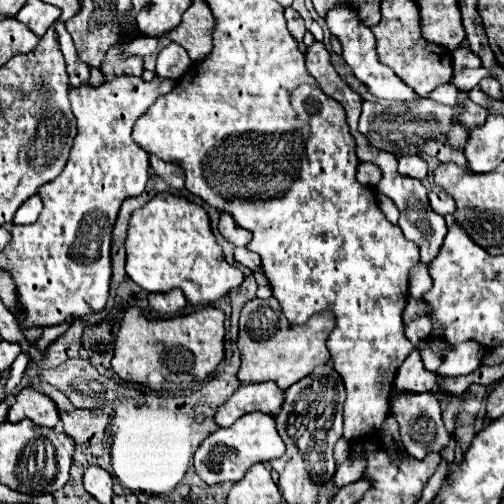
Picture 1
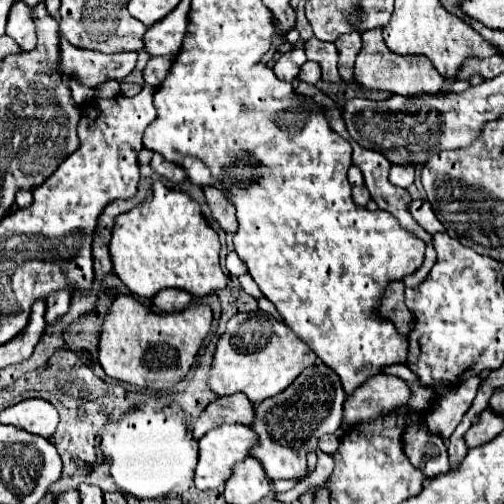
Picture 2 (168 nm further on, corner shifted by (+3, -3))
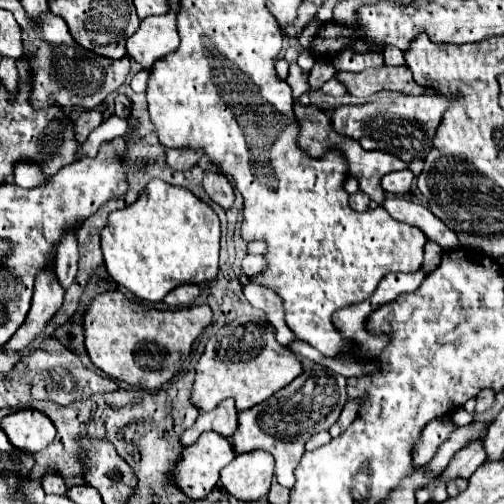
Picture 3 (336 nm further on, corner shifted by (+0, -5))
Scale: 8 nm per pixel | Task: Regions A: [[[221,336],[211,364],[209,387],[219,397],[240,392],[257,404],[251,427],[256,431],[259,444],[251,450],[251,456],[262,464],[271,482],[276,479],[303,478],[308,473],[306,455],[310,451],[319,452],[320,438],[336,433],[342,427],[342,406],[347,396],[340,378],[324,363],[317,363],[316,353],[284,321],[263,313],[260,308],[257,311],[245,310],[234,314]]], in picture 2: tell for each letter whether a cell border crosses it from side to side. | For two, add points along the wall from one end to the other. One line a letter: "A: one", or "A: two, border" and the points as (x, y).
A: two, border (317, 363), (308, 366), (283, 390), (264, 398), (257, 404)

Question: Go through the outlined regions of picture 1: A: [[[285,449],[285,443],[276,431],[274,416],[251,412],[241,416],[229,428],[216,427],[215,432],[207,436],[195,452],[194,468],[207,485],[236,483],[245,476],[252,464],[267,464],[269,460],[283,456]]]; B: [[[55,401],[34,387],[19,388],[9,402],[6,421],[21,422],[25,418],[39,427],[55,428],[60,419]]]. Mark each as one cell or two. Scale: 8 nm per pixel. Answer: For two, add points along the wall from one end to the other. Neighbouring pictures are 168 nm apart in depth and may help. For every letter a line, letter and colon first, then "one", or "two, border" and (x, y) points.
A: one
B: one

